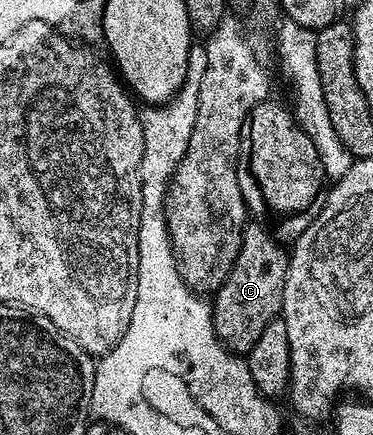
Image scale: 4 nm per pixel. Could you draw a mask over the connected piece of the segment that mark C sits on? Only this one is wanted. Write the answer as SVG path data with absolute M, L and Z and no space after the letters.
M247 226L234 267L212 299L214 331L227 351L245 356L264 333L264 325L281 316L289 264L287 248L265 226Z

